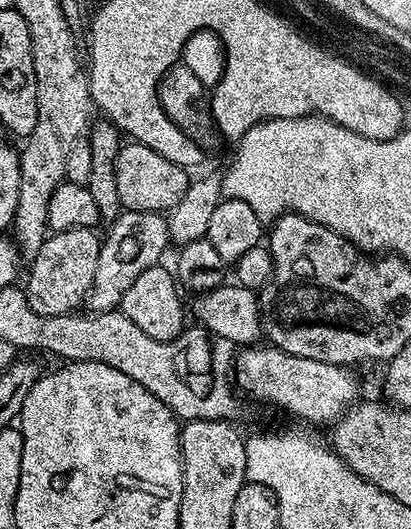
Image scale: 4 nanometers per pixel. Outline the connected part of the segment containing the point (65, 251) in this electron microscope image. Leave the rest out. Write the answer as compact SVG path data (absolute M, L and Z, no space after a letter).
M68 229L67 231L63 231L62 233L50 232L48 236L45 238L45 242L43 243L43 247L39 247L39 251L35 254L31 259L30 267L27 269L27 277L29 273L29 282L23 285L25 290L25 298L27 299L27 303L31 303L31 311L35 311L39 315L43 315L44 317L50 317L51 315L63 315L64 313L72 313L74 311L80 310L82 308L83 302L89 296L89 289L93 285L93 280L95 279L95 266L99 263L99 251L101 250L102 238L100 236L96 237L96 232L93 229Z

